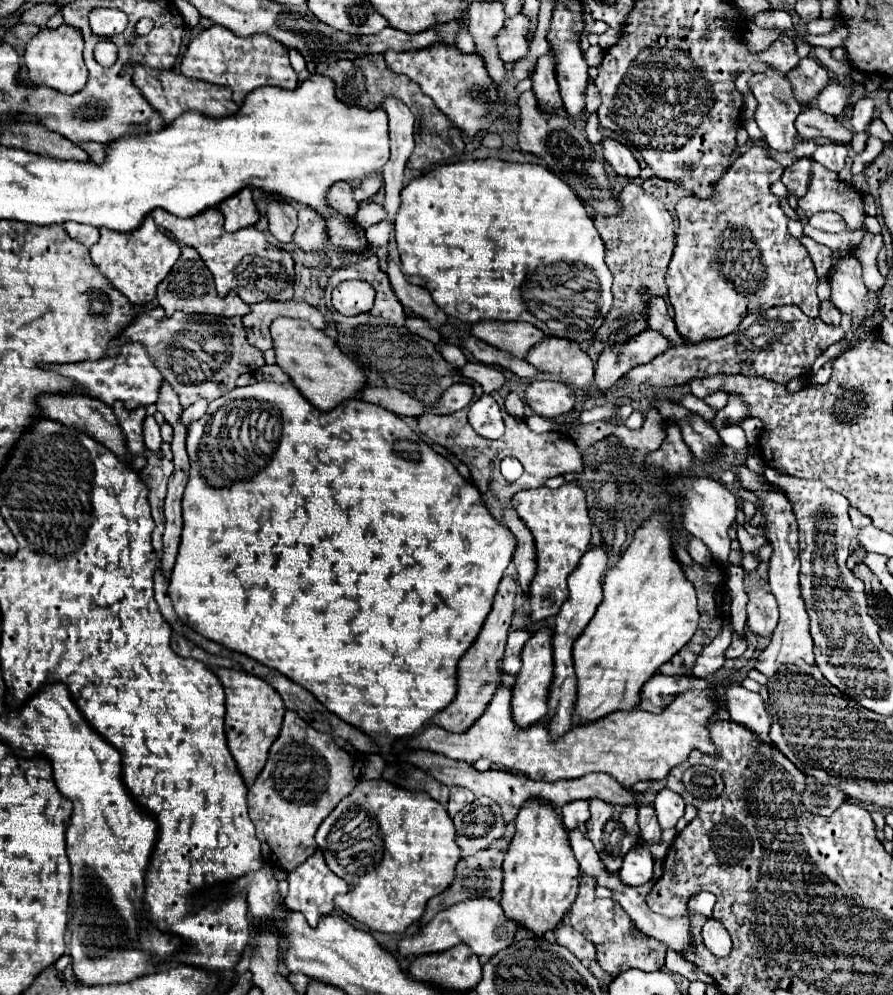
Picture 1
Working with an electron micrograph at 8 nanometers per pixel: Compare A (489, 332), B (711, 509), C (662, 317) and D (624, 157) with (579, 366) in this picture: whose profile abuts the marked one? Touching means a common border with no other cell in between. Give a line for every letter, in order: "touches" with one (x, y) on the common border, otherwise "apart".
A: touches (534, 345)
B: apart
C: apart
D: apart

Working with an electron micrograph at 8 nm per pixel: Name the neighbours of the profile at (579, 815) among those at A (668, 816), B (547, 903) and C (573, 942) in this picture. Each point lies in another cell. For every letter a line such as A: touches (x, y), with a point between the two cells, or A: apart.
A: apart
B: touches (562, 820)
C: apart

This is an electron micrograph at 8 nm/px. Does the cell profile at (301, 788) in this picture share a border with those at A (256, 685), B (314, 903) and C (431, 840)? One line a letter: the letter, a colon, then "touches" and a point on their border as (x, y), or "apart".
A: touches (269, 749)
B: touches (303, 861)
C: touches (330, 812)

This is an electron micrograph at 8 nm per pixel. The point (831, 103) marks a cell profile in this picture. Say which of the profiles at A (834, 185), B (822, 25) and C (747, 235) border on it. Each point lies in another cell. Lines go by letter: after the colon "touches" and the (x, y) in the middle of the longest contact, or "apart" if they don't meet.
A: apart
B: apart
C: apart

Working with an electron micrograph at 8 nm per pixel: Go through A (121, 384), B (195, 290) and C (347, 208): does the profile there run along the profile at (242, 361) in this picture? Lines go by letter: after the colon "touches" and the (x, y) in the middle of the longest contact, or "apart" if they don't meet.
A: touches (147, 354)
B: touches (202, 314)
C: apart

